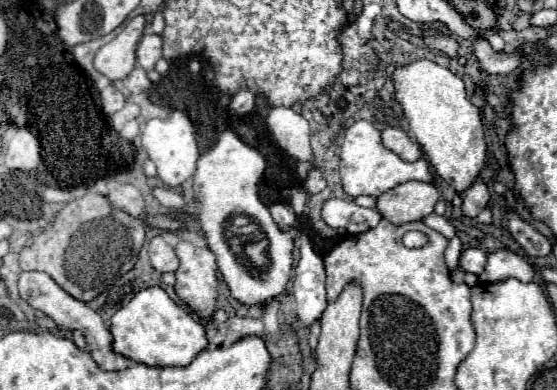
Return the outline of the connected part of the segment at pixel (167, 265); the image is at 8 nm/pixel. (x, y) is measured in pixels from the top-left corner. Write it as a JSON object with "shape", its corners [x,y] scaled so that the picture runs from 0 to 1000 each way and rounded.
{"shape":[[[278,605],[268,621],[268,662],[271,662],[271,682],[289,703],[314,697],[321,682],[321,662],[314,656],[314,641],[289,605]]]}

